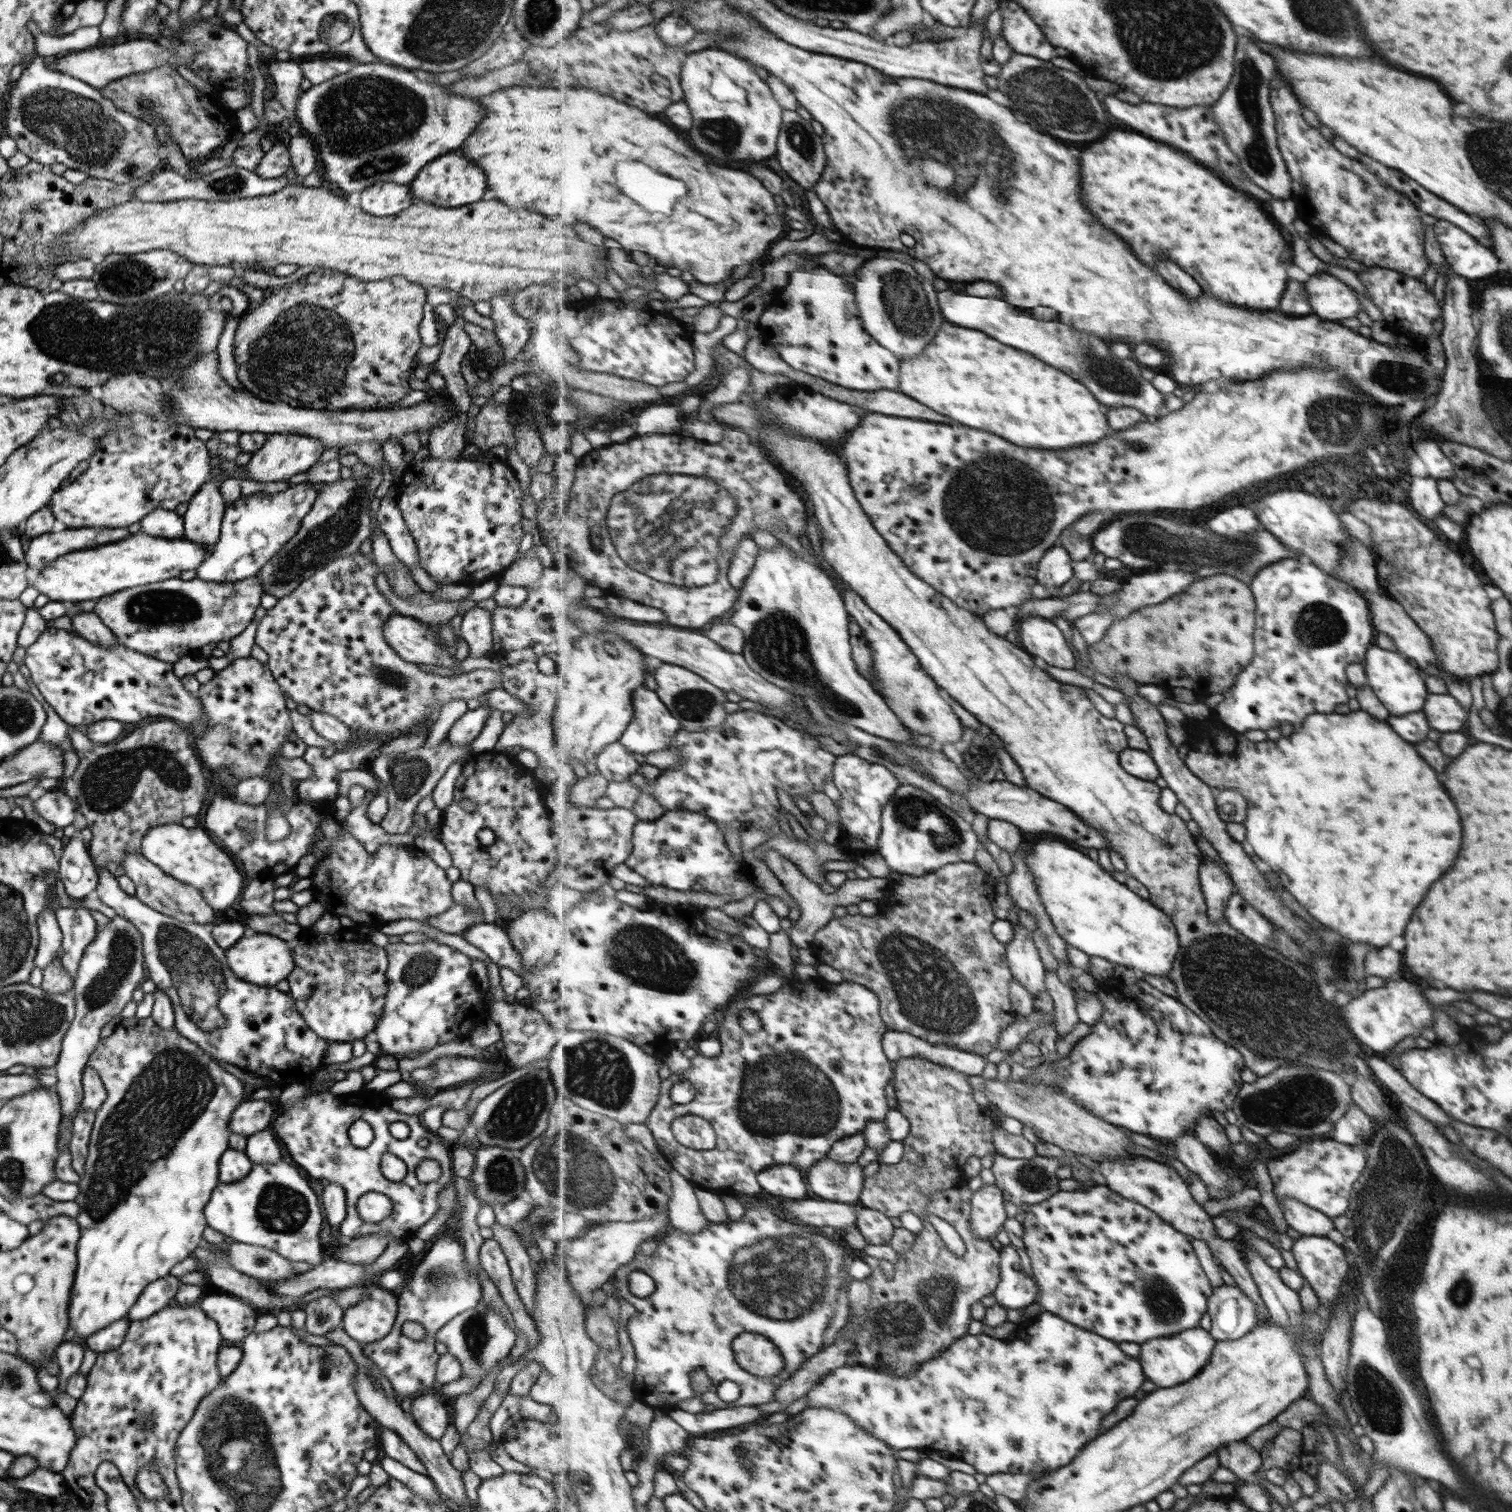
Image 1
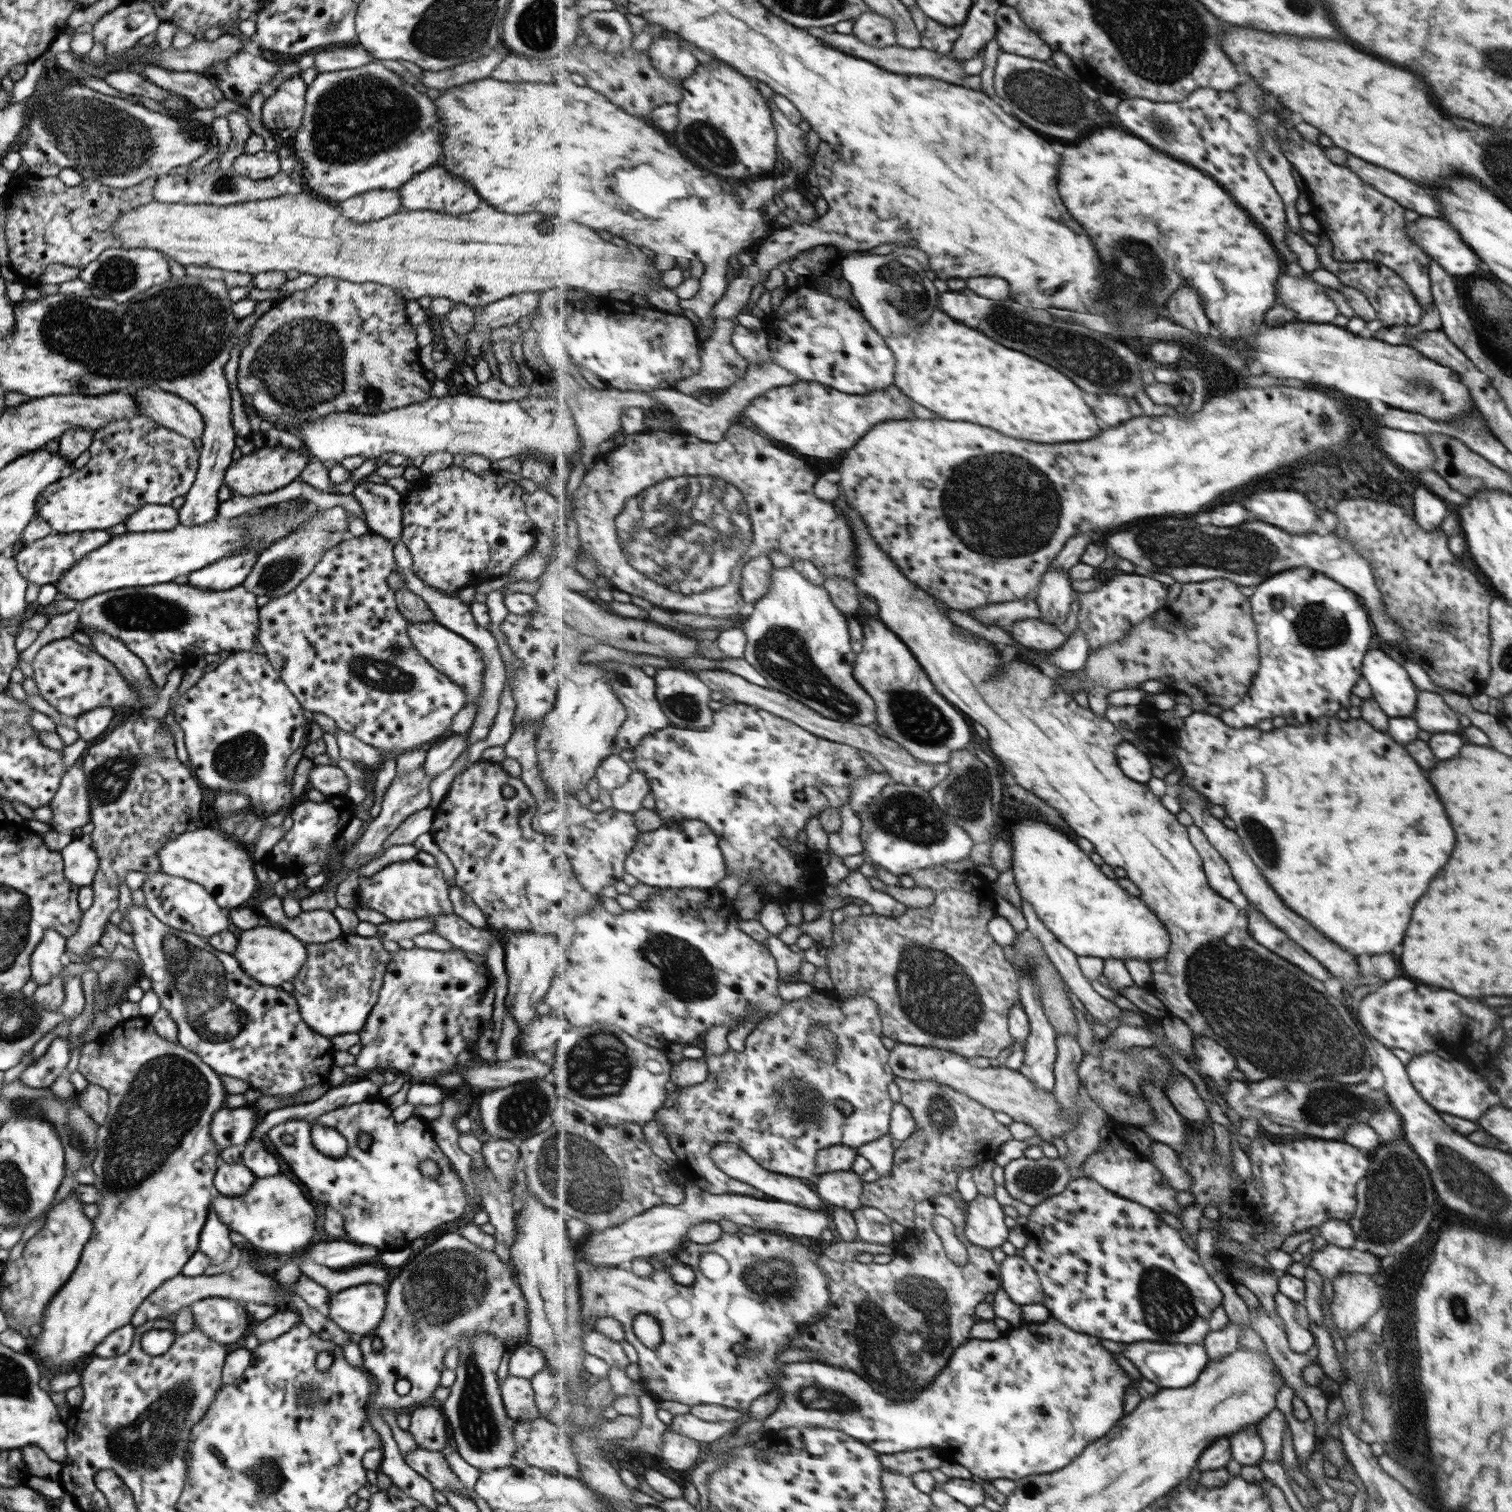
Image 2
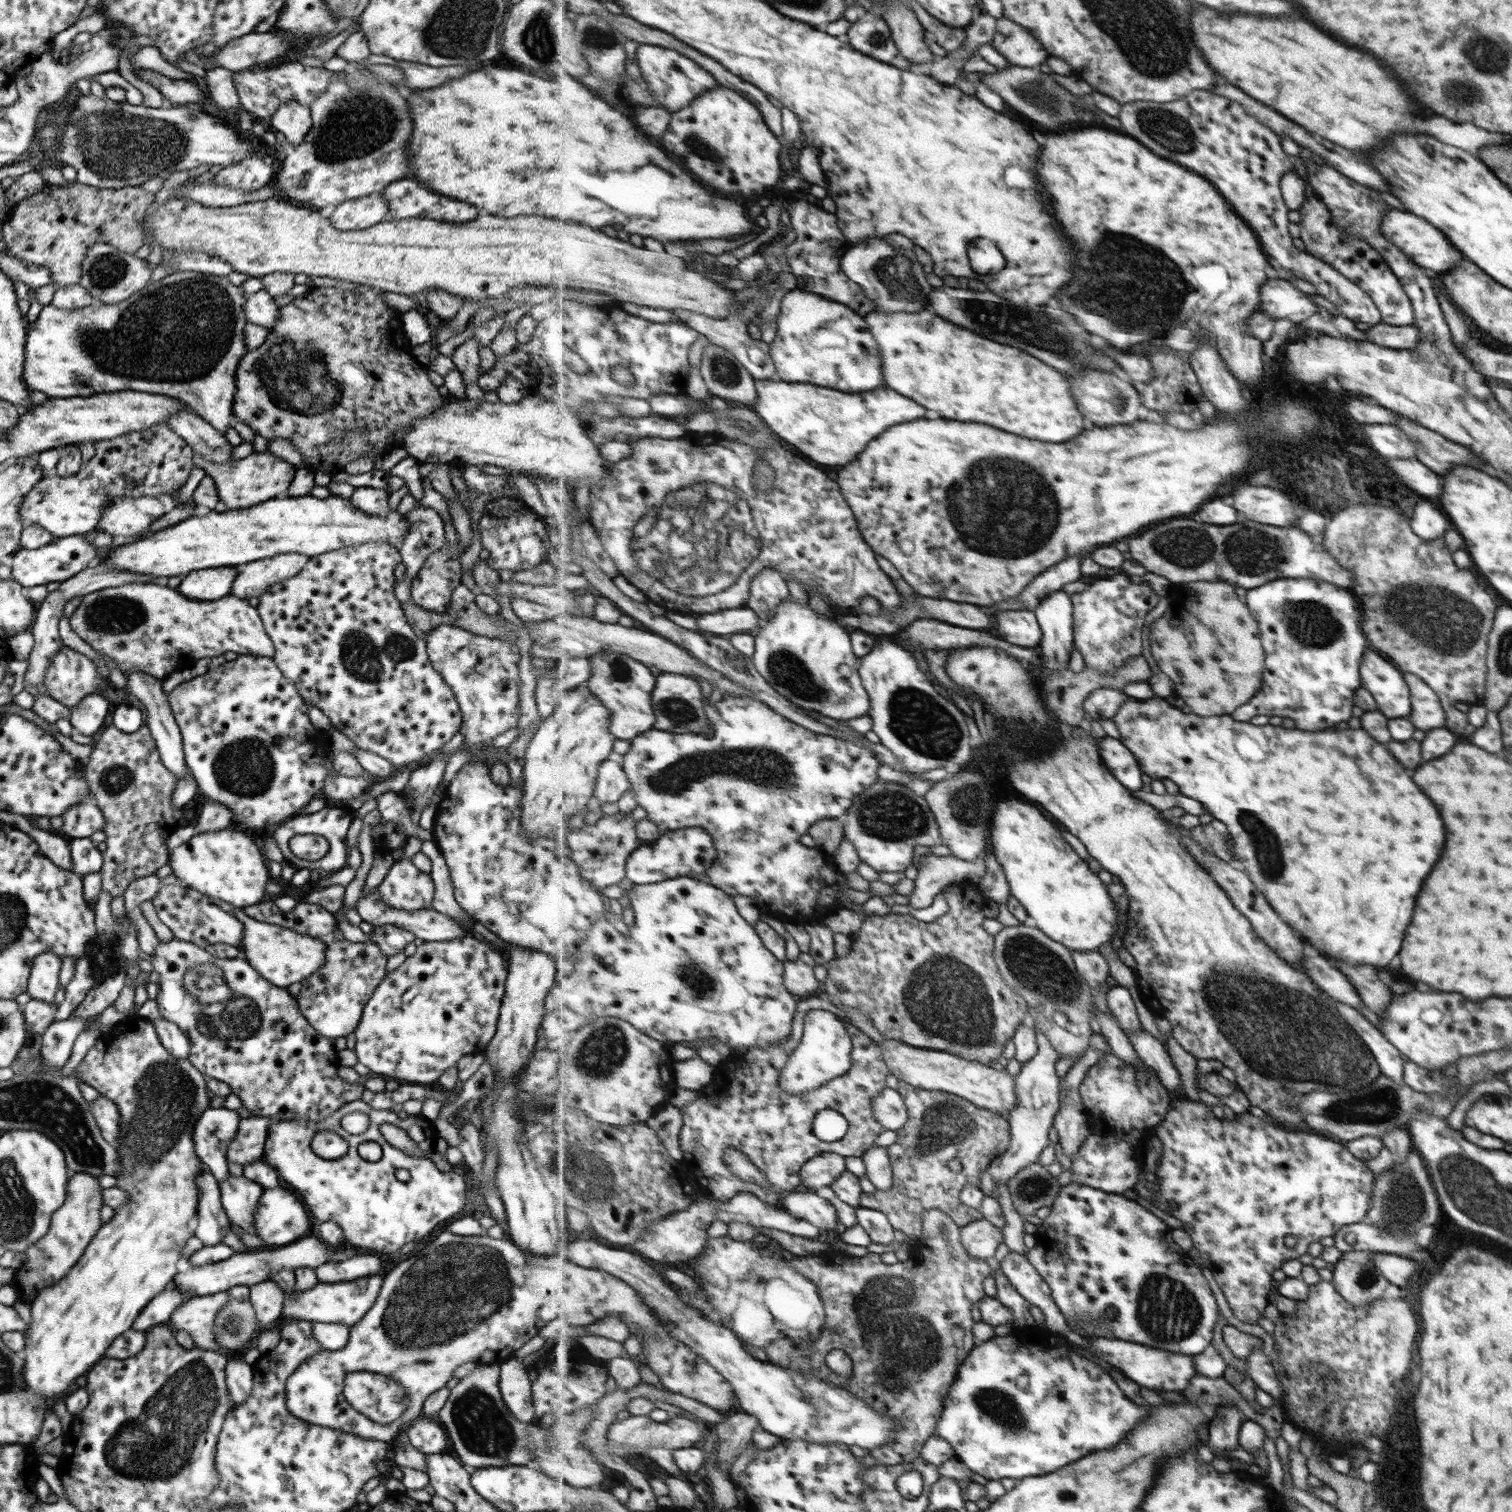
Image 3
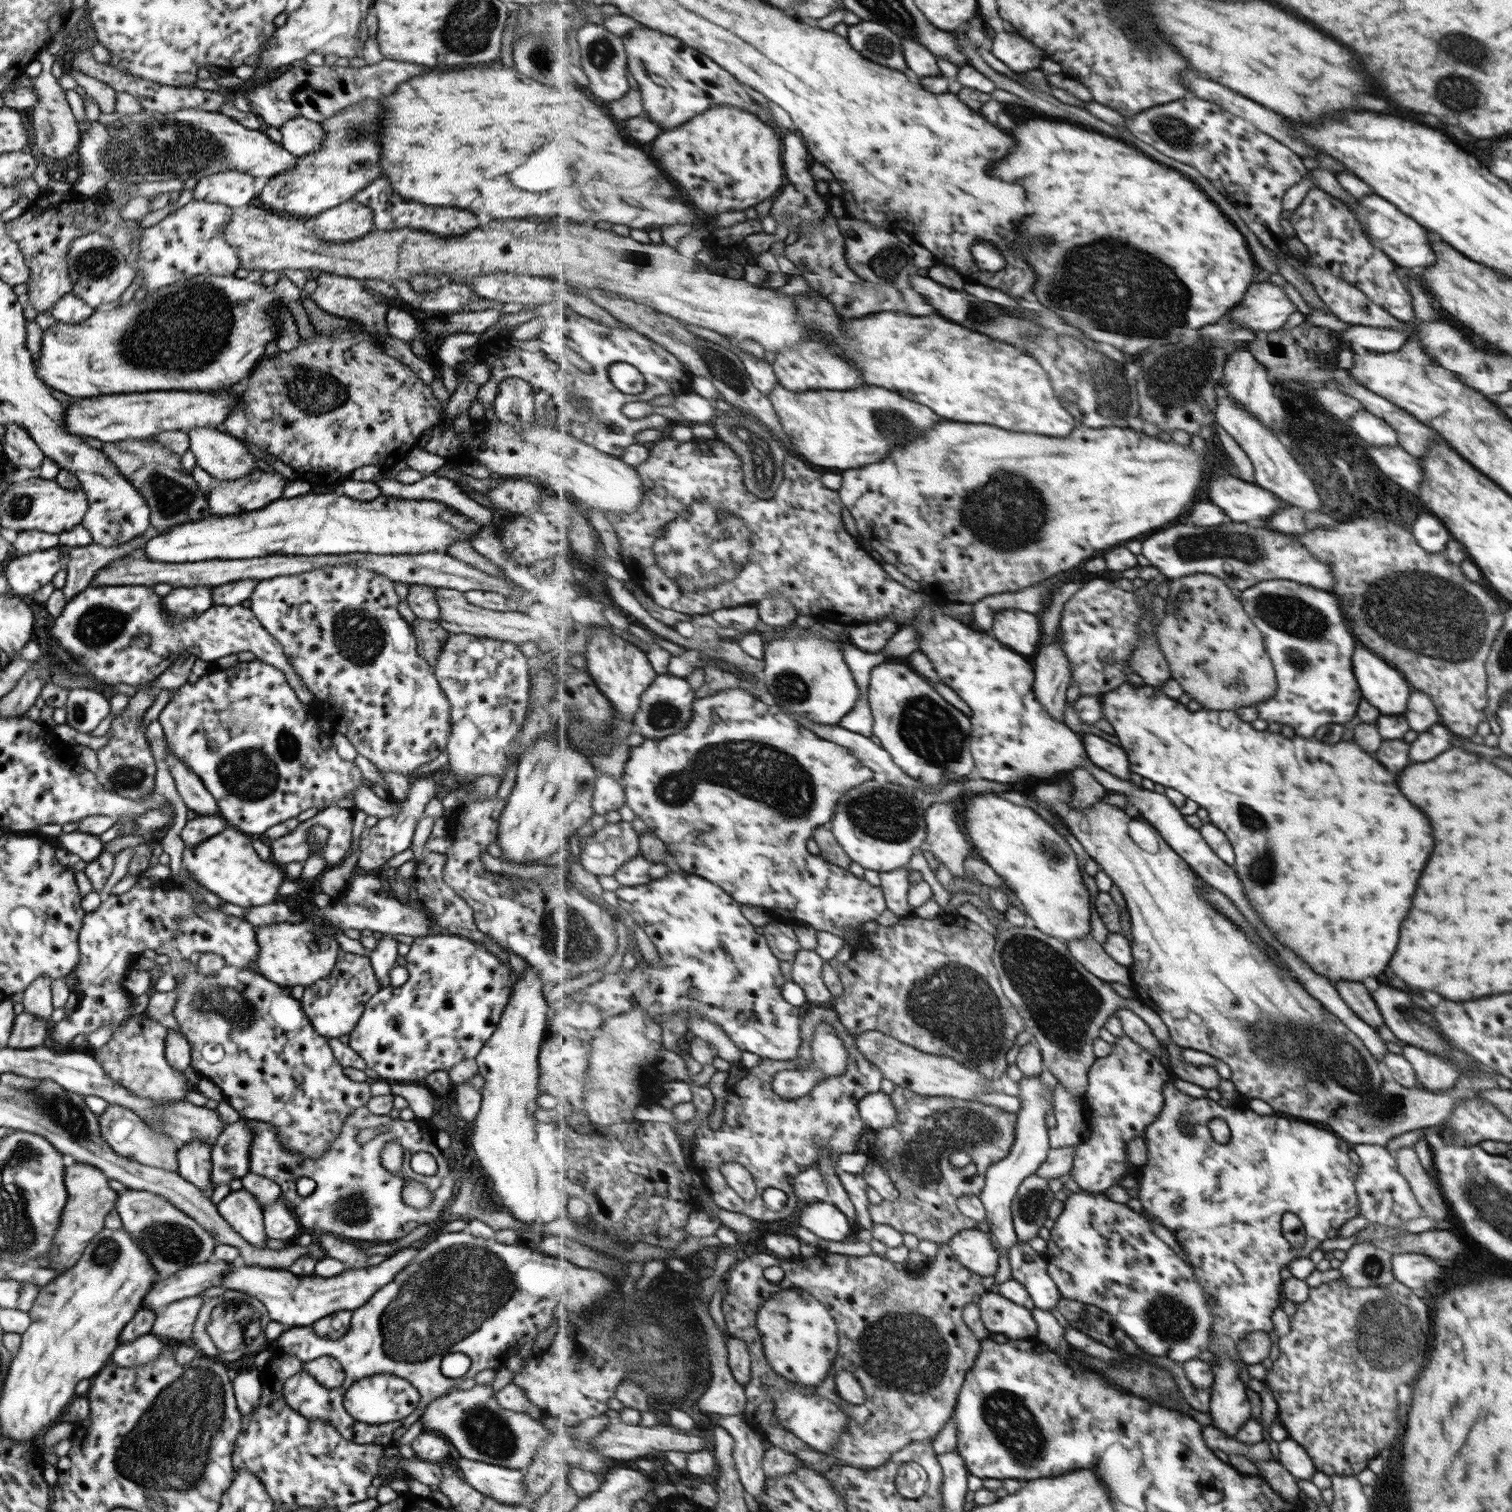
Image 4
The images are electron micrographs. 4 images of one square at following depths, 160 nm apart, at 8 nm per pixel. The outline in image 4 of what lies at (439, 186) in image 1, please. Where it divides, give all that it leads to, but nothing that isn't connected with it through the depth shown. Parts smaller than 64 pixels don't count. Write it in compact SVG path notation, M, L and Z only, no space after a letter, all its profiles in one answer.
M385 178L373 180L365 188L357 190L350 202L359 203L367 207L373 215L372 231L393 231L397 228L413 228L423 232L433 232L437 236L461 236L469 230L477 228L477 218L471 212L457 210L457 208L425 208L421 204L405 202L397 193L391 191L391 185Z

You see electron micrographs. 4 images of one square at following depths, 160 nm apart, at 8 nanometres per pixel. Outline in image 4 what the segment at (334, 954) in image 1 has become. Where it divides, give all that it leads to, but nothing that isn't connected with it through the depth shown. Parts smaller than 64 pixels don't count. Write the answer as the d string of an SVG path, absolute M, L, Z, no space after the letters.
M338 949L337 960L332 971L325 978L303 987L302 997L298 1001L313 1030L326 1039L335 1038L352 1031L361 1016L364 1004L379 988L380 985L368 957L363 953L353 954Z

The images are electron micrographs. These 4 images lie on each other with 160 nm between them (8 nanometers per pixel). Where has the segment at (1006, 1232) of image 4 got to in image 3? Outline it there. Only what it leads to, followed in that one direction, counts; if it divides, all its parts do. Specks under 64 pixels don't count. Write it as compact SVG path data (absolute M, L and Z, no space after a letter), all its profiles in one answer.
M1034 1026L1039 1043L1039 1052L1029 1062L1022 1063L1022 1071L1016 1076L1017 1106L1009 1114L1012 1142L1008 1152L990 1164L988 1171L993 1174L995 1183L1009 1183L1030 1164L1039 1163L1041 1153L1051 1145L1049 1132L1054 1128L1055 1117L1061 1108L1060 1084L1062 1077L1057 1076L1055 1064L1060 1054L1054 1049L1051 1041Z

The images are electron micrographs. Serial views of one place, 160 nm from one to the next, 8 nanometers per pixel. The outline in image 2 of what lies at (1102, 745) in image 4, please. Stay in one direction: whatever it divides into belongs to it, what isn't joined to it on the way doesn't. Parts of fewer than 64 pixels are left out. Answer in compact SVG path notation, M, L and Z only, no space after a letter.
M1123 741L1116 750L1117 760L1121 770L1129 778L1139 782L1147 783L1153 778L1153 765L1149 762L1149 754L1131 741Z

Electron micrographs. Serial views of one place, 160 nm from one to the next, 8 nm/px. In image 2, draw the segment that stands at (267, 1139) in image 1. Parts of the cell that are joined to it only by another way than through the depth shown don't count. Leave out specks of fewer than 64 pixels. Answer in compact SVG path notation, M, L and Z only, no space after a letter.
M249 1140L241 1152L240 1163L251 1171L254 1178L265 1178L279 1174L279 1164L267 1152L266 1146L265 1140Z

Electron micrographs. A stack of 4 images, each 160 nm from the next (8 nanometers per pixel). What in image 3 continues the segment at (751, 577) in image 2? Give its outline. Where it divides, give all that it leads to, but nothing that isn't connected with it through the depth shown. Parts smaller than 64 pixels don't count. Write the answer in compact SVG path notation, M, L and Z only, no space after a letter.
M774 568L761 570L756 578L752 580L751 598L748 600L749 608L752 608L757 614L767 614L775 616L777 607L782 600L787 600L789 596L789 586L786 578Z

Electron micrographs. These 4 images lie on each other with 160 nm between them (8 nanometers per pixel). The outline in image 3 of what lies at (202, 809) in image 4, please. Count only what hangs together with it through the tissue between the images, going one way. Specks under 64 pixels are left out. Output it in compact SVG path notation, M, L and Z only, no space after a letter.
M127 669L122 674L126 680L126 694L134 696L145 707L147 716L144 725L153 737L161 764L175 777L175 781L181 781L185 775L190 775L190 772L185 766L180 730L177 723L174 722L169 705L167 705L167 695L161 690L161 682L143 672L133 671L133 669Z

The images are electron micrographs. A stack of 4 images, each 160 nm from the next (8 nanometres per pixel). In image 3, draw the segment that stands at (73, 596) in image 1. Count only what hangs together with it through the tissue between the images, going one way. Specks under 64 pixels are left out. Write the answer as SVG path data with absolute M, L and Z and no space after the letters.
M310 494L299 497L280 495L249 508L230 511L217 508L199 518L189 516L149 536L115 548L99 563L128 573L168 578L184 576L193 570L252 563L288 552L313 557L366 542L388 542L398 549L409 527L405 516L396 511L370 515L357 510L349 498L338 495L330 494L324 499Z

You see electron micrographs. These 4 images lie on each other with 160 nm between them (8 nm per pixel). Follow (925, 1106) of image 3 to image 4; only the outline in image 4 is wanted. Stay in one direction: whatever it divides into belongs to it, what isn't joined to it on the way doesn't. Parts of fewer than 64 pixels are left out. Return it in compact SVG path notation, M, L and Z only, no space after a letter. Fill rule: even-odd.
M897 1087L892 1094L899 1118L891 1128L874 1131L876 1142L872 1149L871 1160L879 1161L887 1169L890 1178L900 1190L899 1199L883 1200L879 1205L871 1205L870 1211L877 1224L894 1226L899 1232L913 1233L922 1241L932 1240L934 1243L948 1243L962 1230L976 1229L977 1222L960 1211L958 1203L962 1197L981 1195L984 1192L988 1168L992 1164L1011 1155L1011 1148L1017 1135L1017 1113L992 1105L983 1105L979 1101L957 1099L944 1096L921 1096L908 1088ZM963 1152L971 1156L972 1164L957 1170L951 1166L951 1156Z

